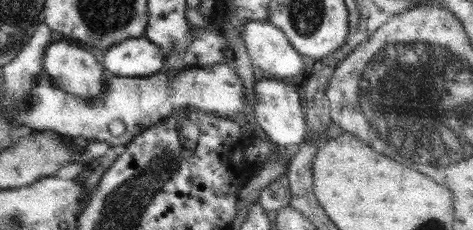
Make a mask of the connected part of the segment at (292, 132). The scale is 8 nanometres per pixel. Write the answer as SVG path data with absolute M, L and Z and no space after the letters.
M267 77L258 81L255 86L255 121L257 125L267 134L267 137L282 147L295 147L299 145L309 132L306 125L306 118L301 108L298 89L289 85L289 81L275 81L273 77Z

